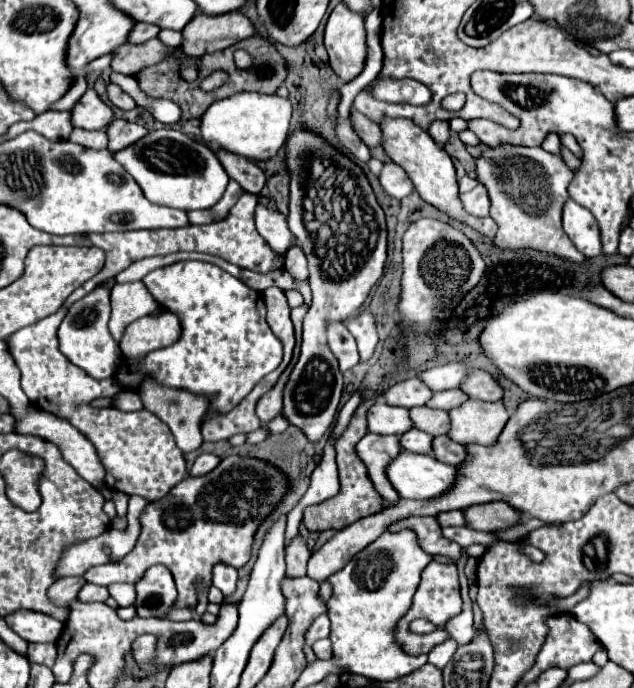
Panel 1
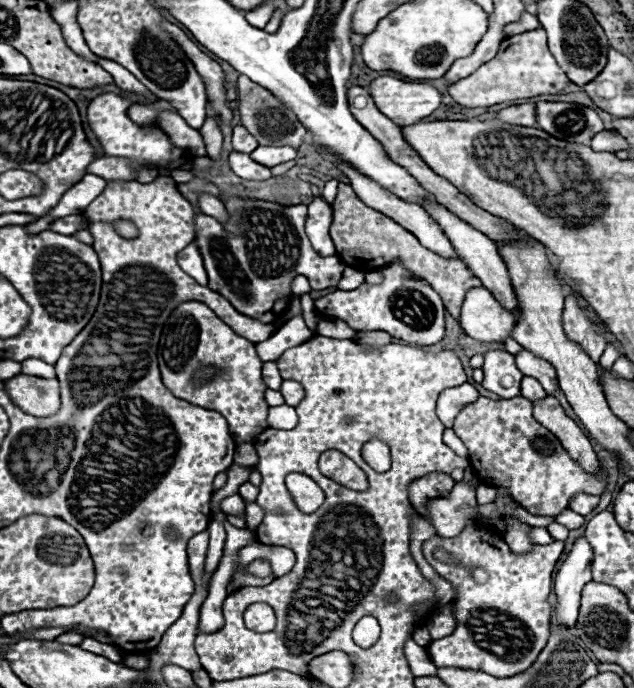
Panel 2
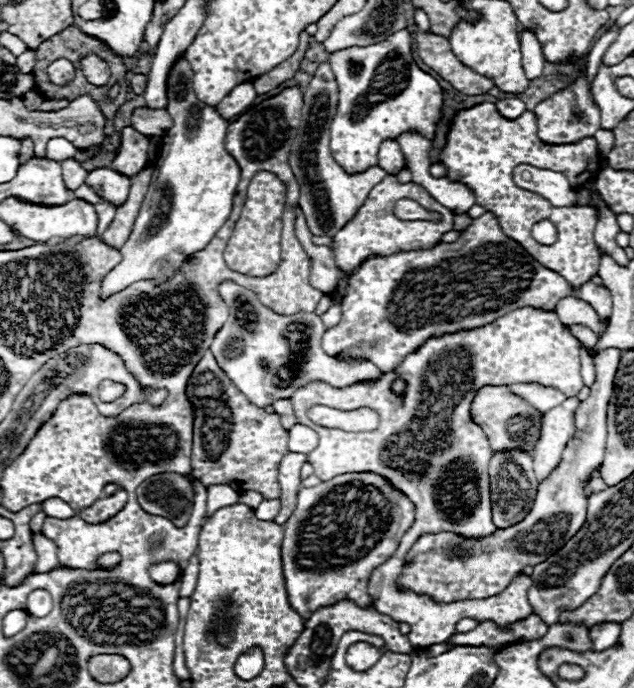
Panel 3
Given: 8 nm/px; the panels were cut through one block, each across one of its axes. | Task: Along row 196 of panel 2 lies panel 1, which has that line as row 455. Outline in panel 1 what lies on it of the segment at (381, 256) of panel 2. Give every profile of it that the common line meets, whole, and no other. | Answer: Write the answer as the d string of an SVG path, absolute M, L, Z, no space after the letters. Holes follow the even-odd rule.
M376 396L376 398L370 398L370 400L364 400L358 410L352 414L346 430L334 440L334 450L336 450L336 464L338 464L338 472L340 472L340 492L334 496L334 498L328 498L320 504L314 504L314 506L308 506L304 508L304 516L302 516L302 524L312 530L312 532L322 532L322 530L342 530L346 528L348 524L364 518L364 516L370 516L370 514L376 514L376 512L382 512L386 506L384 506L384 498L376 492L372 480L368 478L368 468L366 464L358 458L356 454L356 442L360 442L366 434L368 434L368 426L366 426L366 412L372 404L376 404L378 400L382 400L382 396Z

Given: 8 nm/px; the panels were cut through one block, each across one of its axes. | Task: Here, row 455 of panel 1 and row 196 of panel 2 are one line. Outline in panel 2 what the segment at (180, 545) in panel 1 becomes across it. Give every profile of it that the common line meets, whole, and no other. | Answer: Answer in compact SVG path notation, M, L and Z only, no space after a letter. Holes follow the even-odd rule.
M232 196L224 200L224 206L232 216L228 224L220 224L206 214L196 214L196 244L204 258L210 280L208 286L228 298L240 314L262 322L274 322L278 318L274 304L290 292L290 282L298 274L310 280L312 290L324 290L340 282L346 266L338 256L322 258L314 252L304 232L304 204L280 206Z

